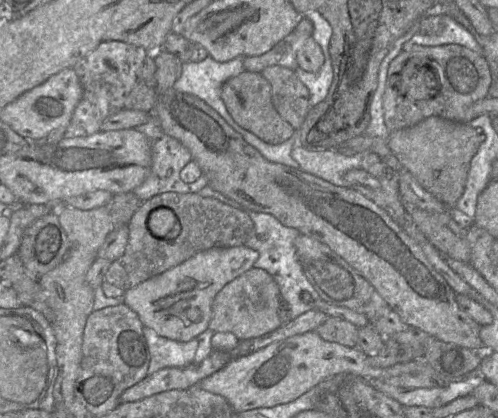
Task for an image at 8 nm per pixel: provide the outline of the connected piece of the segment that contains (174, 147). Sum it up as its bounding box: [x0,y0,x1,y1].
[133,117,209,203]

